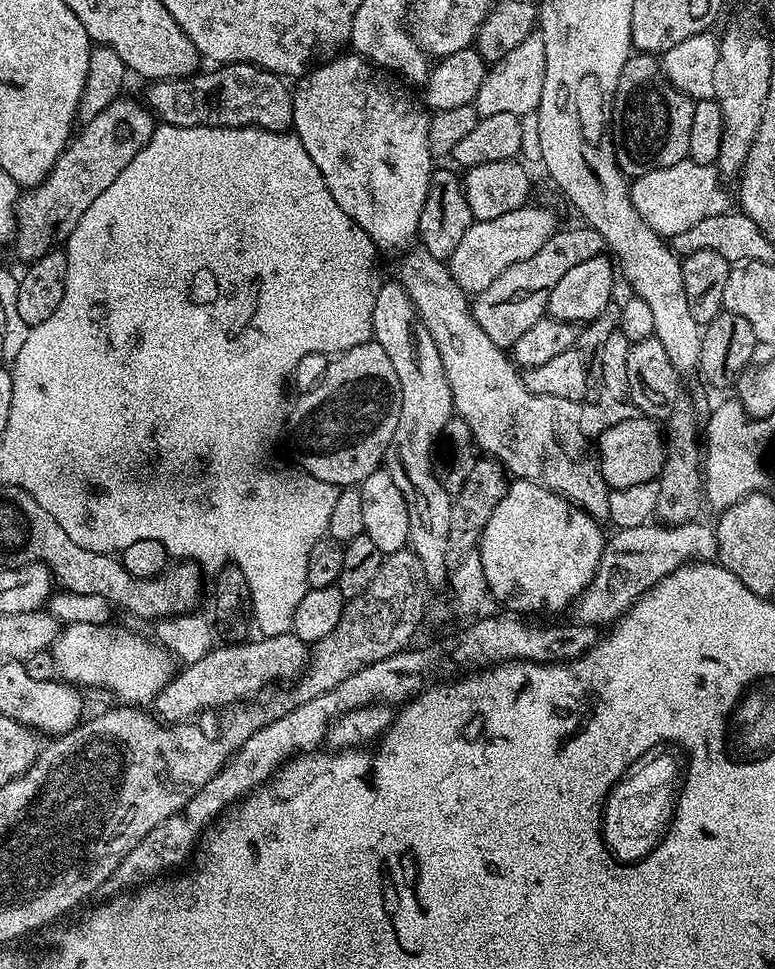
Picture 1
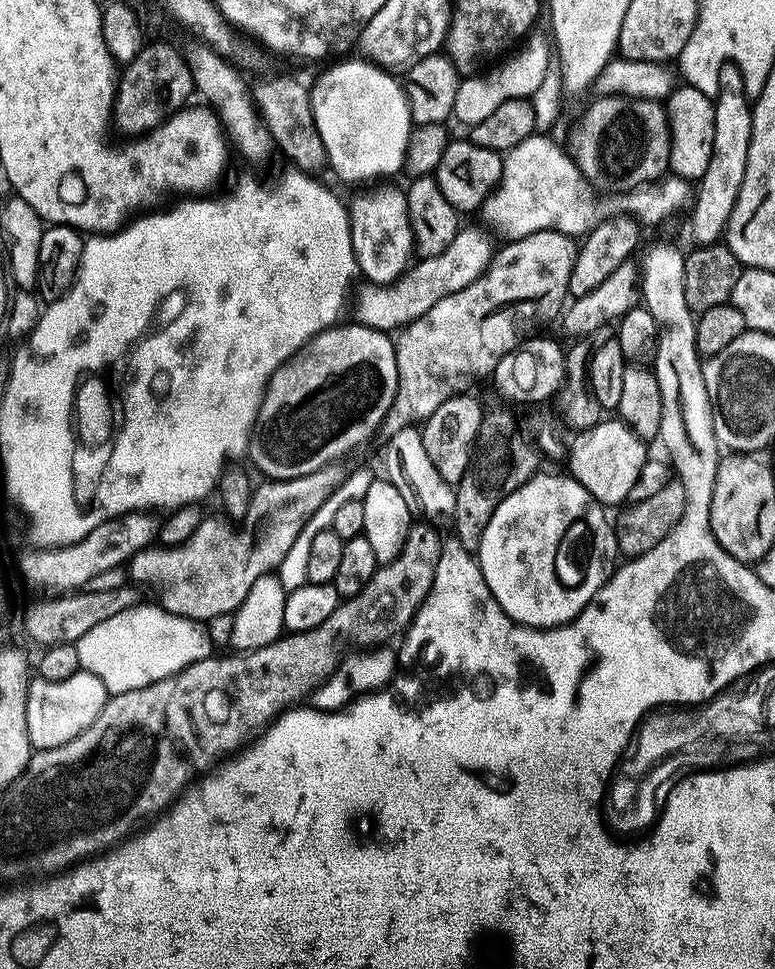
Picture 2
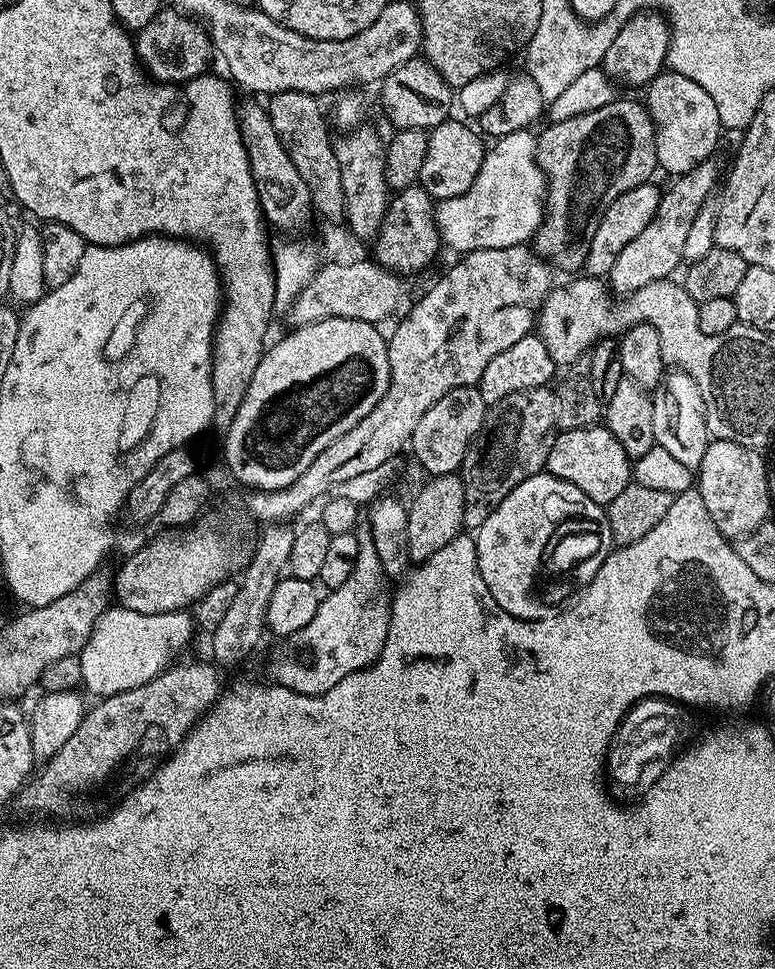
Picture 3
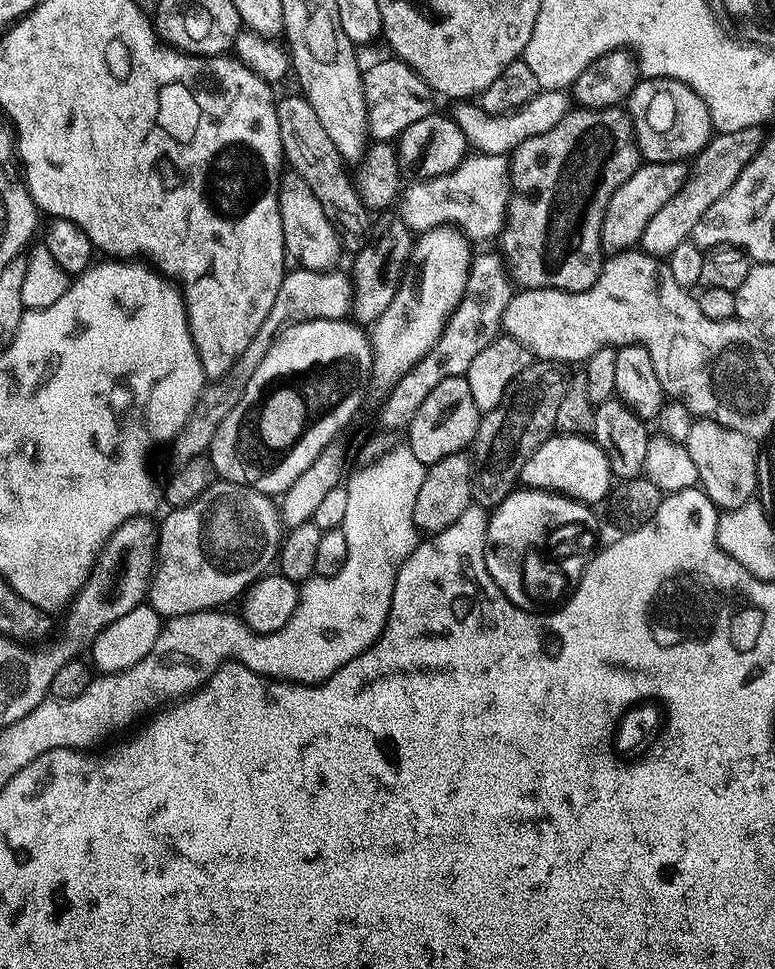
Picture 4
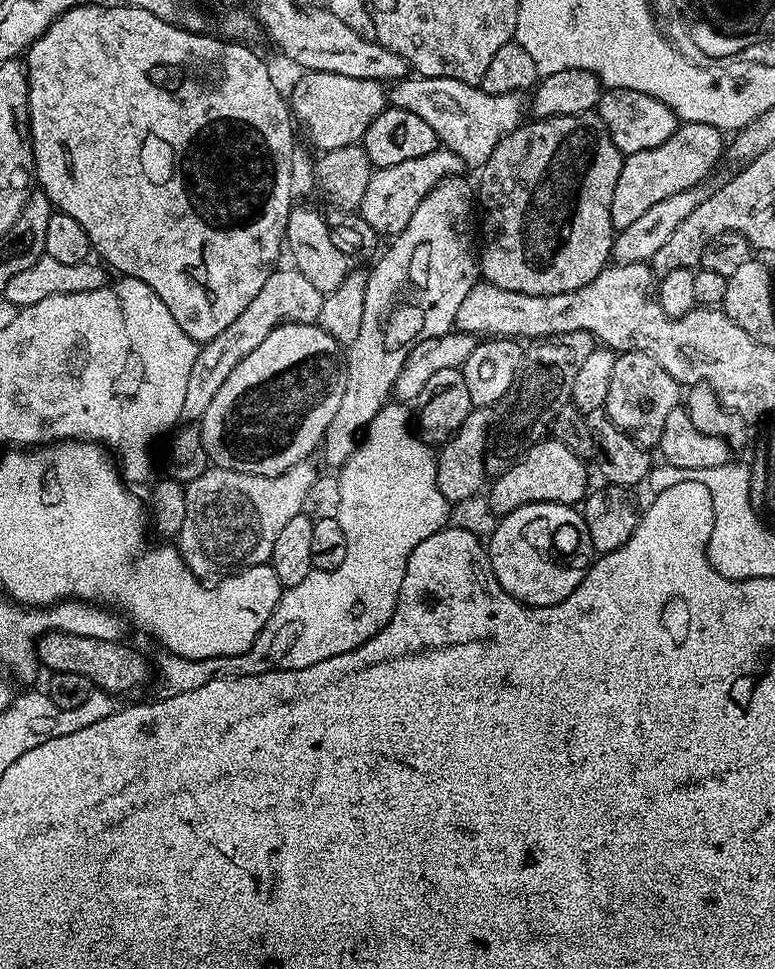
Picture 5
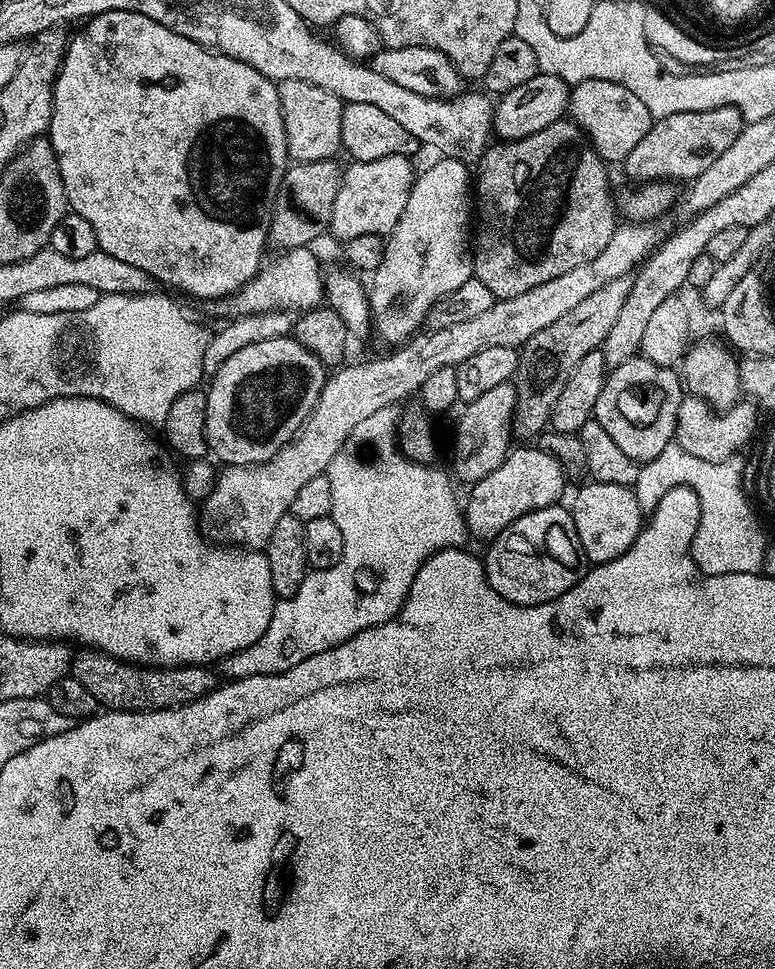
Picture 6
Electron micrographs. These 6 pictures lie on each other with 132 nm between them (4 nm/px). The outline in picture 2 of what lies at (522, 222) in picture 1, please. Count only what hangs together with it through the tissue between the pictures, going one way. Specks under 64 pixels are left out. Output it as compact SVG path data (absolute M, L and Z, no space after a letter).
M461 227L454 242L450 242L442 254L423 257L419 261L421 264L418 262L409 267L395 284L365 283L358 296L355 319L367 328L376 328L380 332L391 333L392 328L403 329L405 324L426 314L434 302L470 286L470 282L486 271L493 255L492 240L482 229Z

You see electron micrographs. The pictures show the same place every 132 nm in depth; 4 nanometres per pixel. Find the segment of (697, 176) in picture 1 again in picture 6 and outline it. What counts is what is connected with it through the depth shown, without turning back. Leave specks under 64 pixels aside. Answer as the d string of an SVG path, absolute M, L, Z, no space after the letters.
M390 154L377 160L358 160L343 169L338 198L334 198L330 232L340 242L358 238L358 234L374 234L387 237L394 230L402 210L406 210L406 198L410 198L414 171L407 155Z

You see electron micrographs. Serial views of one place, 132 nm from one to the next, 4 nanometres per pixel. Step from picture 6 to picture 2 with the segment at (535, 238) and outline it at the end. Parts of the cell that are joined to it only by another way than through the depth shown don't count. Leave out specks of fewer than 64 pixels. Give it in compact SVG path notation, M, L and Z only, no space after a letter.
M597 95L595 99L572 136L570 155L580 167L581 176L597 189L608 192L628 192L639 184L661 179L669 171L672 141L667 107L659 100L644 100L642 97Z

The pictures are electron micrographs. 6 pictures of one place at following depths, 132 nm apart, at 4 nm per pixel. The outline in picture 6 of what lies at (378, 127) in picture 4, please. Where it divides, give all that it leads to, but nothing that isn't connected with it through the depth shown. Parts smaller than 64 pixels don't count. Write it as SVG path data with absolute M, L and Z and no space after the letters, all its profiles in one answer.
M281 80L277 83L278 98L282 106L282 122L286 126L286 146L288 155L296 162L314 162L315 160L333 159L341 151L342 145L342 110L344 101L339 100L330 90L322 90L322 86L314 86L301 80Z

